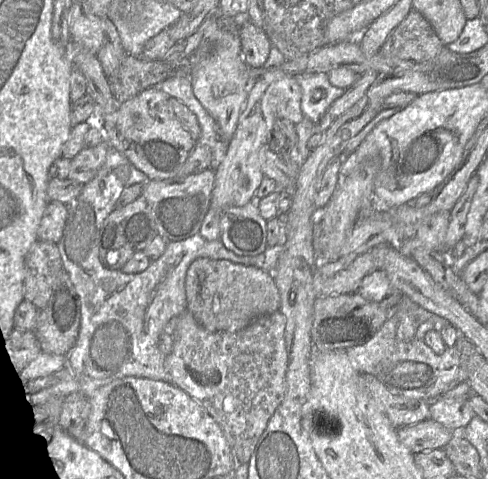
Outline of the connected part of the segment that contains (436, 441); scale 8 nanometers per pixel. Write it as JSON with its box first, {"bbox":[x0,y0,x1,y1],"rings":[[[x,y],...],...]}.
{"bbox":[397,419,454,454],"rings":[[[430,419],[397,430],[401,444],[414,454],[443,449],[454,433],[444,425]]]}

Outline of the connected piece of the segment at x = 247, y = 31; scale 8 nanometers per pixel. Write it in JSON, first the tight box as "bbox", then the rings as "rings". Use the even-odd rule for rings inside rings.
{"bbox":[240,20,272,68],"rings":[[[241,20],[240,41],[244,62],[250,68],[261,68],[272,47],[266,33],[251,20]]]}

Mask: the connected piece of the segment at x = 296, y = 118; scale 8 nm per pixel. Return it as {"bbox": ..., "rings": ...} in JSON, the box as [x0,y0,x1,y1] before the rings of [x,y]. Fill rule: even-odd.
{"bbox":[199,69,304,241],"rings":[[[281,69],[267,71],[254,81],[248,90],[236,131],[228,145],[225,157],[215,171],[209,209],[199,230],[199,234],[208,241],[220,239],[220,214],[224,208],[243,206],[255,199],[255,192],[264,178],[259,151],[262,146],[268,144],[276,119],[285,118],[297,124],[304,118],[301,109],[302,90],[297,79]]]}

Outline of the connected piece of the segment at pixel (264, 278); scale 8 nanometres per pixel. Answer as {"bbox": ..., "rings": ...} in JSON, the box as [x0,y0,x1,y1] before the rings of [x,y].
{"bbox":[185,260,280,332],"rings":[[[194,260],[186,273],[185,291],[187,310],[203,328],[211,332],[239,331],[280,308],[280,295],[271,273],[229,260]]]}

